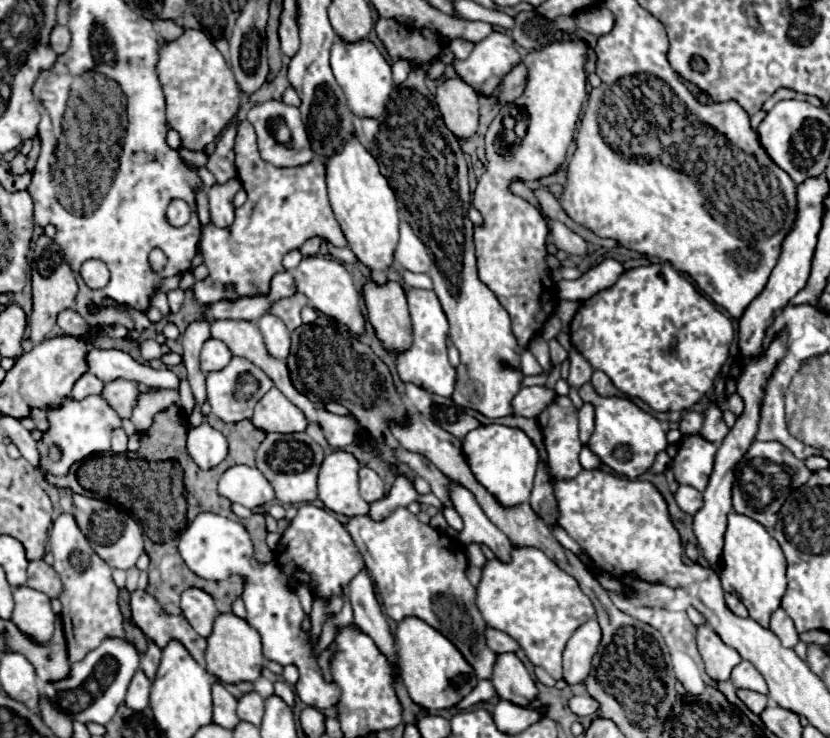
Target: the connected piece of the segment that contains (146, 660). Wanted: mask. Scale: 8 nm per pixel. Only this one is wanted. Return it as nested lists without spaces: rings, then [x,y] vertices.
[[[148,642],[148,650],[144,652],[142,660],[140,660],[140,670],[150,678],[154,680],[156,676],[156,670],[158,670],[158,664],[160,664],[160,648],[154,644],[154,642]]]

